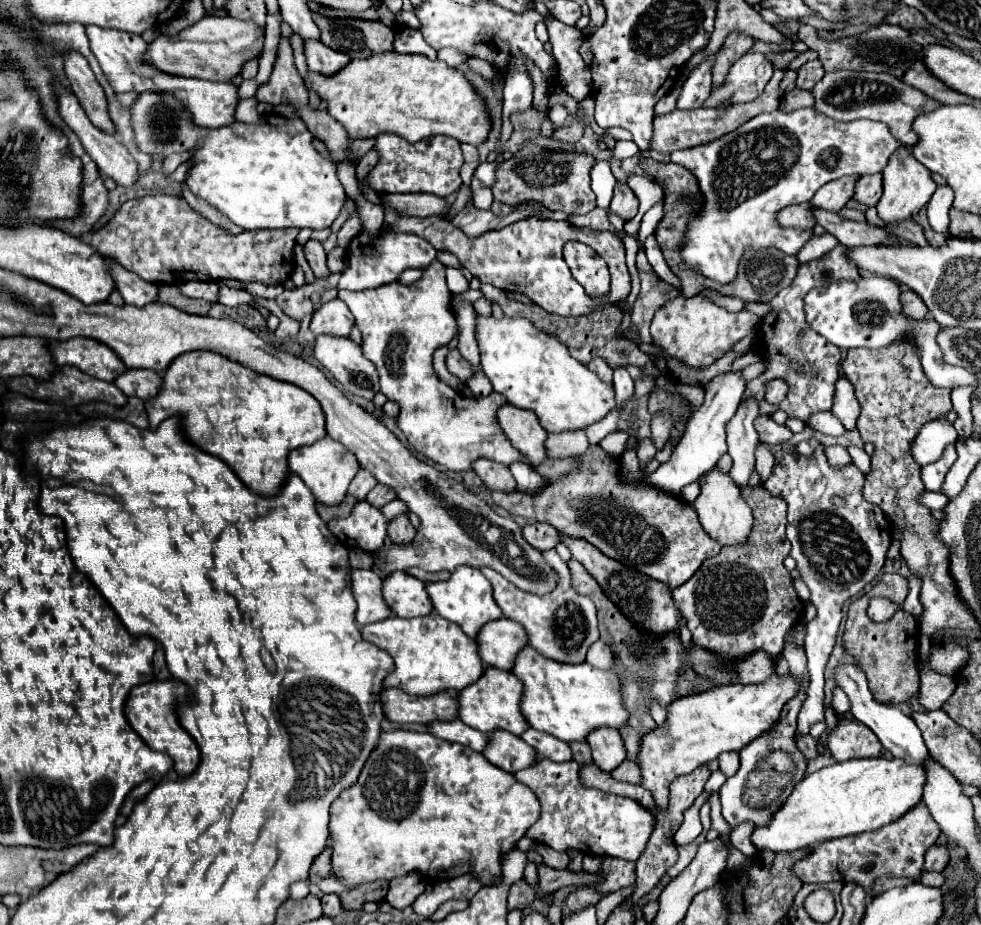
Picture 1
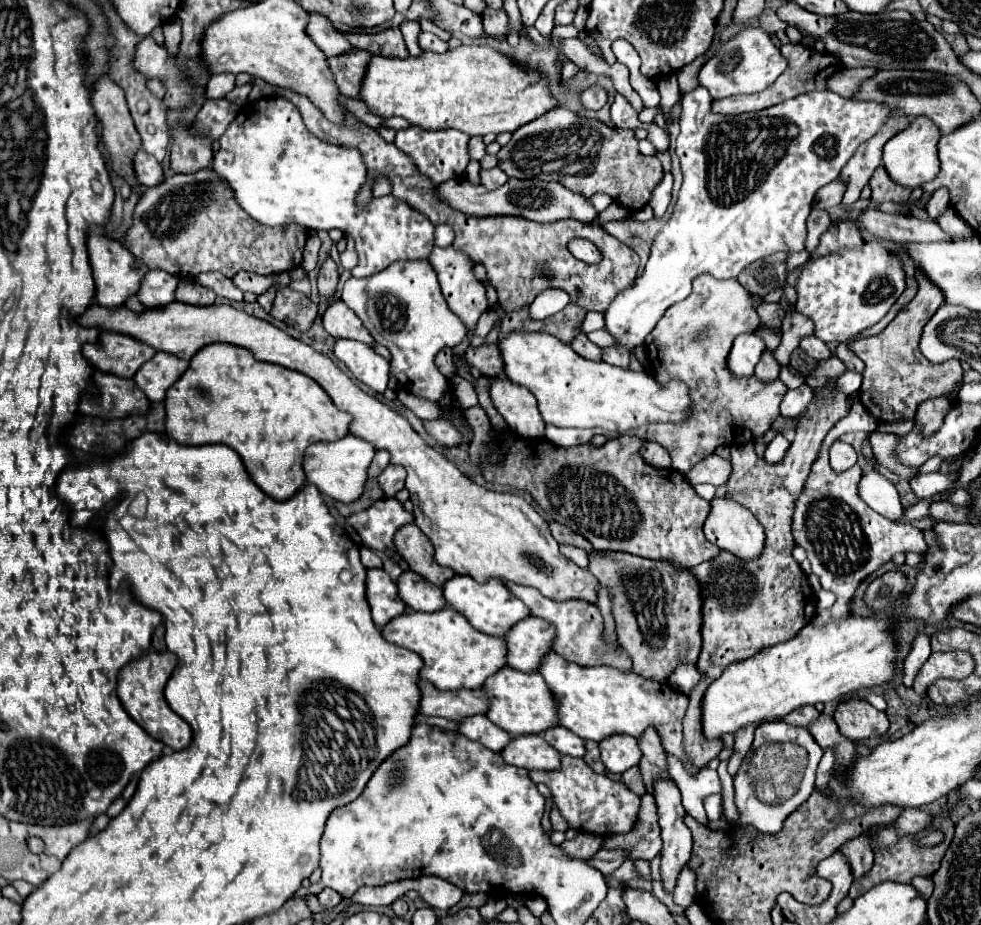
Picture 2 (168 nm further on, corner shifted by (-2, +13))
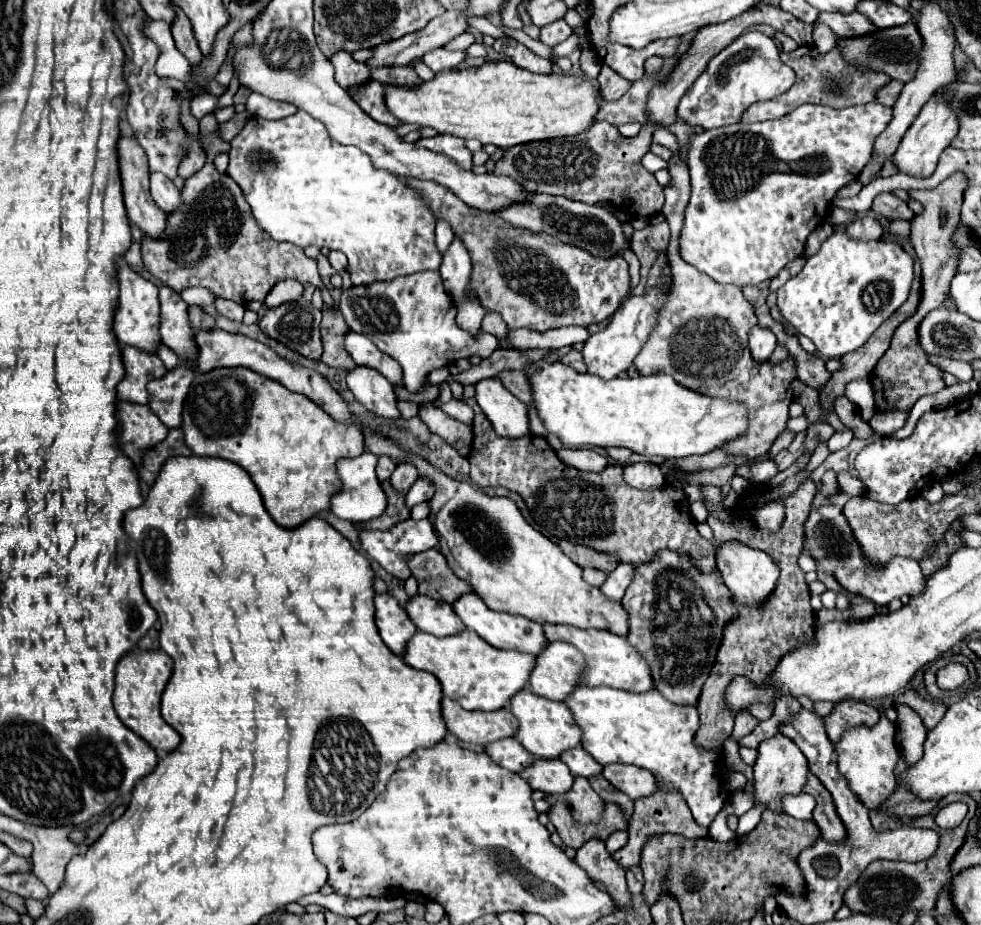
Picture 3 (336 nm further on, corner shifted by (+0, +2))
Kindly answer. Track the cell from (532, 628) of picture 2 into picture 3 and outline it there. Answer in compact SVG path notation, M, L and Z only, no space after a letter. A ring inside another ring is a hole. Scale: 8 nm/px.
M546 642L540 654L536 654L528 686L548 700L564 700L572 686L580 684L576 674L580 674L582 664L580 654L566 642Z

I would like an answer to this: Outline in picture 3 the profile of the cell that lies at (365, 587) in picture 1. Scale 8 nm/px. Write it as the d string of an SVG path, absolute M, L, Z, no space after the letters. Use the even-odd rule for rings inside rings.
M388 592L374 596L376 606L376 626L384 644L398 656L402 656L404 646L416 632L414 622L408 618L406 610Z

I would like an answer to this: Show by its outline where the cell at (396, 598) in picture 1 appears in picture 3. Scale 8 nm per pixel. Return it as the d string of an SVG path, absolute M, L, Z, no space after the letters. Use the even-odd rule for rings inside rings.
M420 594L412 596L406 602L406 612L418 630L434 636L456 634L464 628L464 624L460 622L450 604L436 602L434 598L426 598Z

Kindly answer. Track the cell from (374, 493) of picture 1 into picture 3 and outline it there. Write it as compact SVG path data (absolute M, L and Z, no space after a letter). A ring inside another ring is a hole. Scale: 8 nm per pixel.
M398 464L394 474L390 476L390 484L398 494L406 494L410 486L418 480L418 470L412 464Z

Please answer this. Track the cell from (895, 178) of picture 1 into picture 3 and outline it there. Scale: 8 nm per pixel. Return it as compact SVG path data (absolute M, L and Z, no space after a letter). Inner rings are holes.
M930 98L922 106L918 118L912 122L912 126L904 134L898 150L892 156L898 172L904 172L914 178L932 176L942 150L946 146L950 146L950 142L952 142L952 134L956 134L956 118L952 118L952 110L948 110L948 106L944 106L944 102L936 102L936 98Z

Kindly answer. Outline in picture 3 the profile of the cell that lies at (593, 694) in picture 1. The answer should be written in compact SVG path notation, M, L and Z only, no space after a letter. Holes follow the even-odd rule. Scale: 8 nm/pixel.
M576 686L564 704L572 710L576 724L582 730L582 748L592 758L606 766L612 762L634 764L650 770L660 778L662 788L682 792L688 802L694 820L708 828L714 816L728 800L728 790L714 770L720 762L720 754L708 754L696 750L692 734L698 726L698 714L694 706L678 706L668 702L660 692L626 692L608 686Z

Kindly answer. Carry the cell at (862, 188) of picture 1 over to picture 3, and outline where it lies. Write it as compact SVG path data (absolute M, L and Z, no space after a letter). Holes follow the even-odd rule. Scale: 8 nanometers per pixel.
M878 194L872 202L872 208L870 208L876 216L884 216L888 220L894 220L894 218L904 218L904 220L912 220L914 214L912 210L908 208L908 204L904 200L900 200L898 196L894 194Z

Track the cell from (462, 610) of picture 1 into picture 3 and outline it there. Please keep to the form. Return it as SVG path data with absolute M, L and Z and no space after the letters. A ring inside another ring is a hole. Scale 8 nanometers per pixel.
M474 592L470 594L462 594L454 604L452 604L454 612L458 614L458 618L462 620L462 624L470 630L474 630L482 640L486 640L490 646L500 648L500 650L516 650L516 652L528 652L528 654L538 654L544 648L546 636L542 632L542 626L526 616L520 614L504 614L504 612L496 612L490 610L482 598L478 598Z

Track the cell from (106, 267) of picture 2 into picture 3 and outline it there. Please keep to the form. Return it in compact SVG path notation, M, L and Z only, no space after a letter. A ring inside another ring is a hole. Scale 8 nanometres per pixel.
M118 264L116 266L116 278L118 278L118 306L114 312L114 334L122 344L130 344L130 346L140 346L148 352L154 352L160 336L158 336L158 312L160 312L160 304L158 304L158 286L152 280L142 278L140 274L136 274L128 264Z

